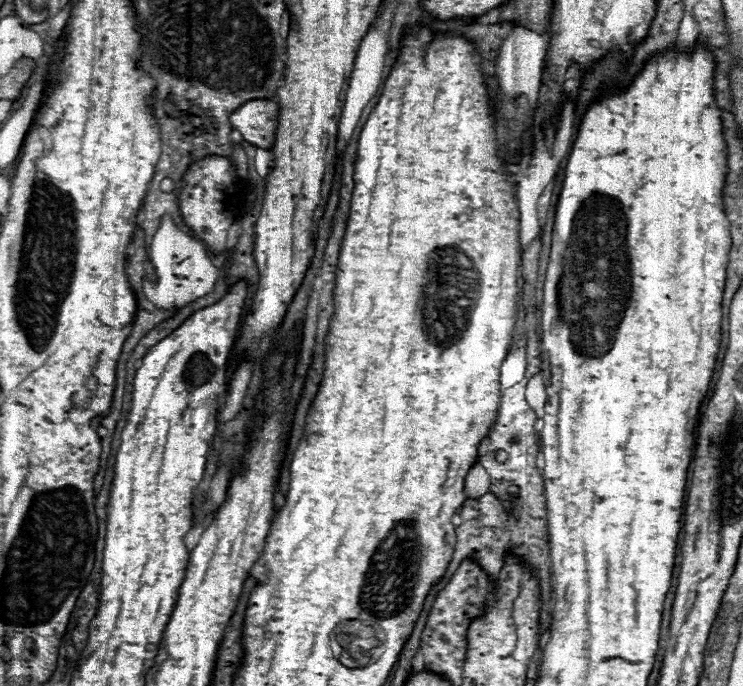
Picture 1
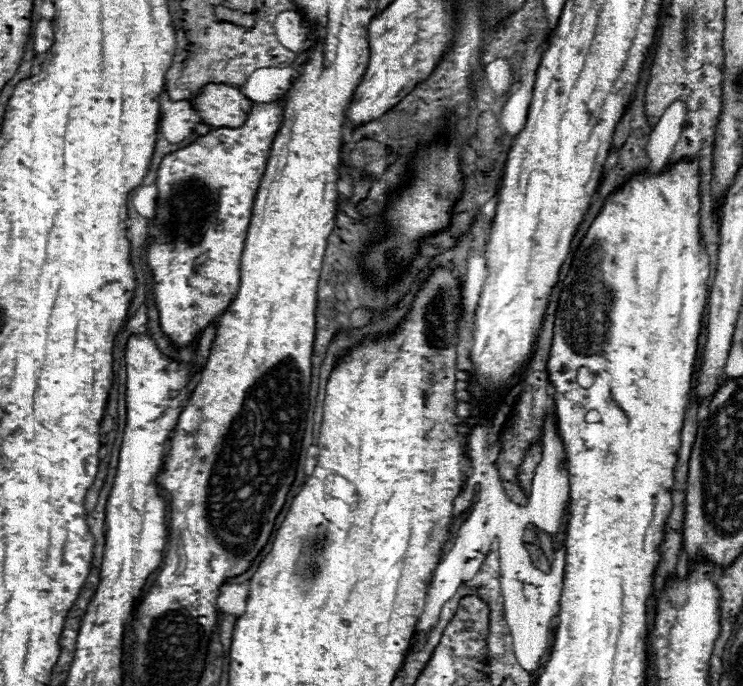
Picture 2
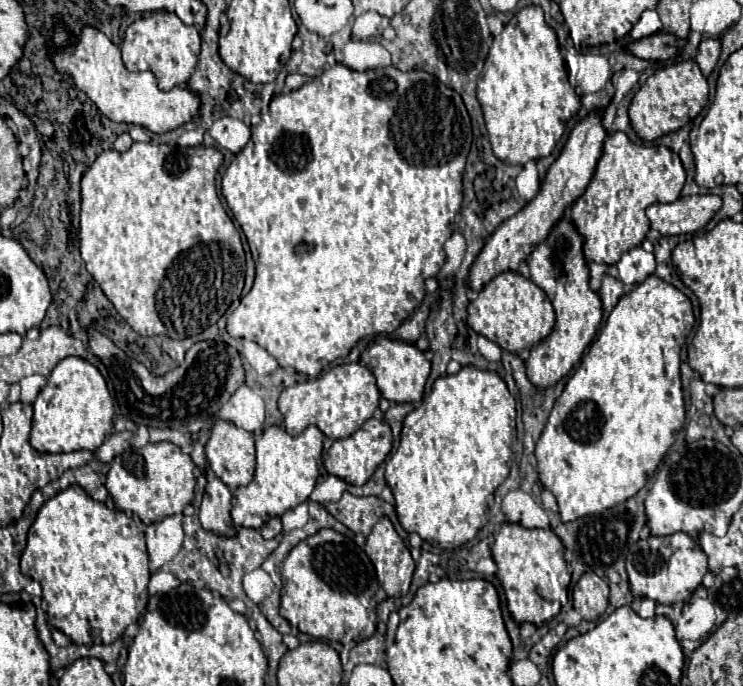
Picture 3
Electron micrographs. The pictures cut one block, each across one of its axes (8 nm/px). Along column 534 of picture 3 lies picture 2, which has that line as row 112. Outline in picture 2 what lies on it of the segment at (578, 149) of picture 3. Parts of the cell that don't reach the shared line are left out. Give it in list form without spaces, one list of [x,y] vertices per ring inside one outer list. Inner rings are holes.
[[[206,84],[190,106],[198,112],[204,124],[214,128],[236,128],[246,120],[252,102],[234,86]]]

